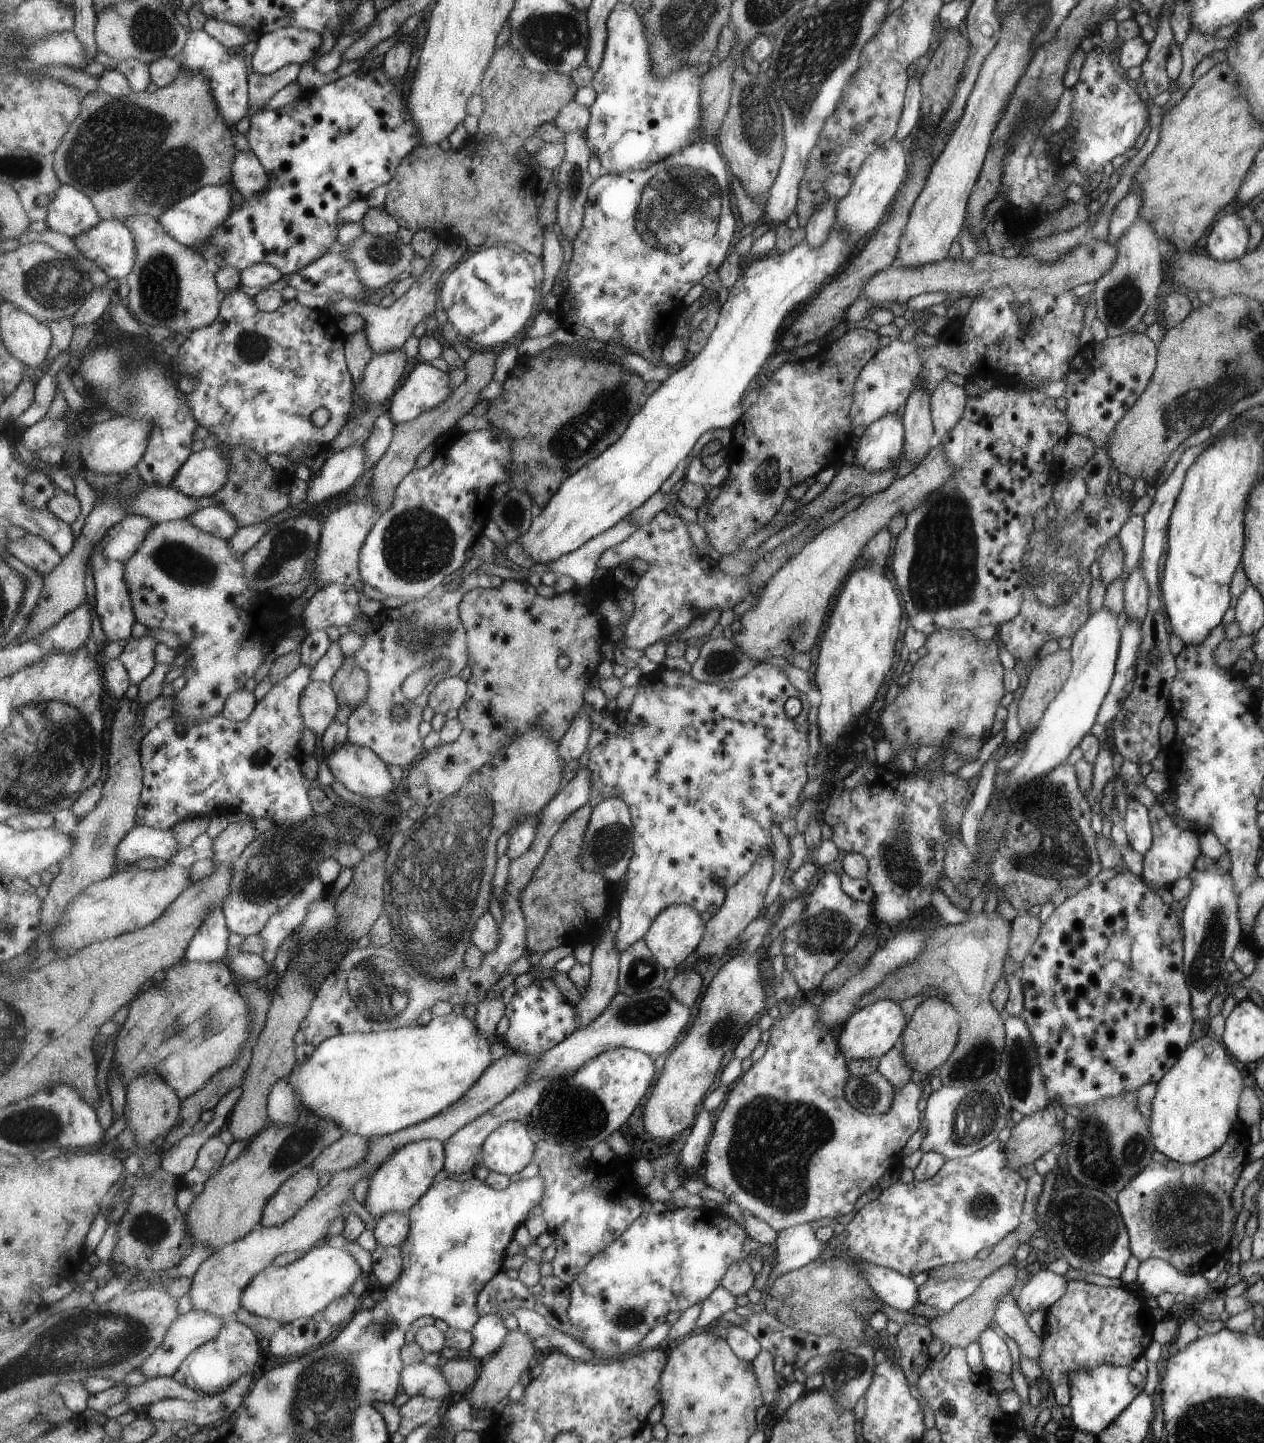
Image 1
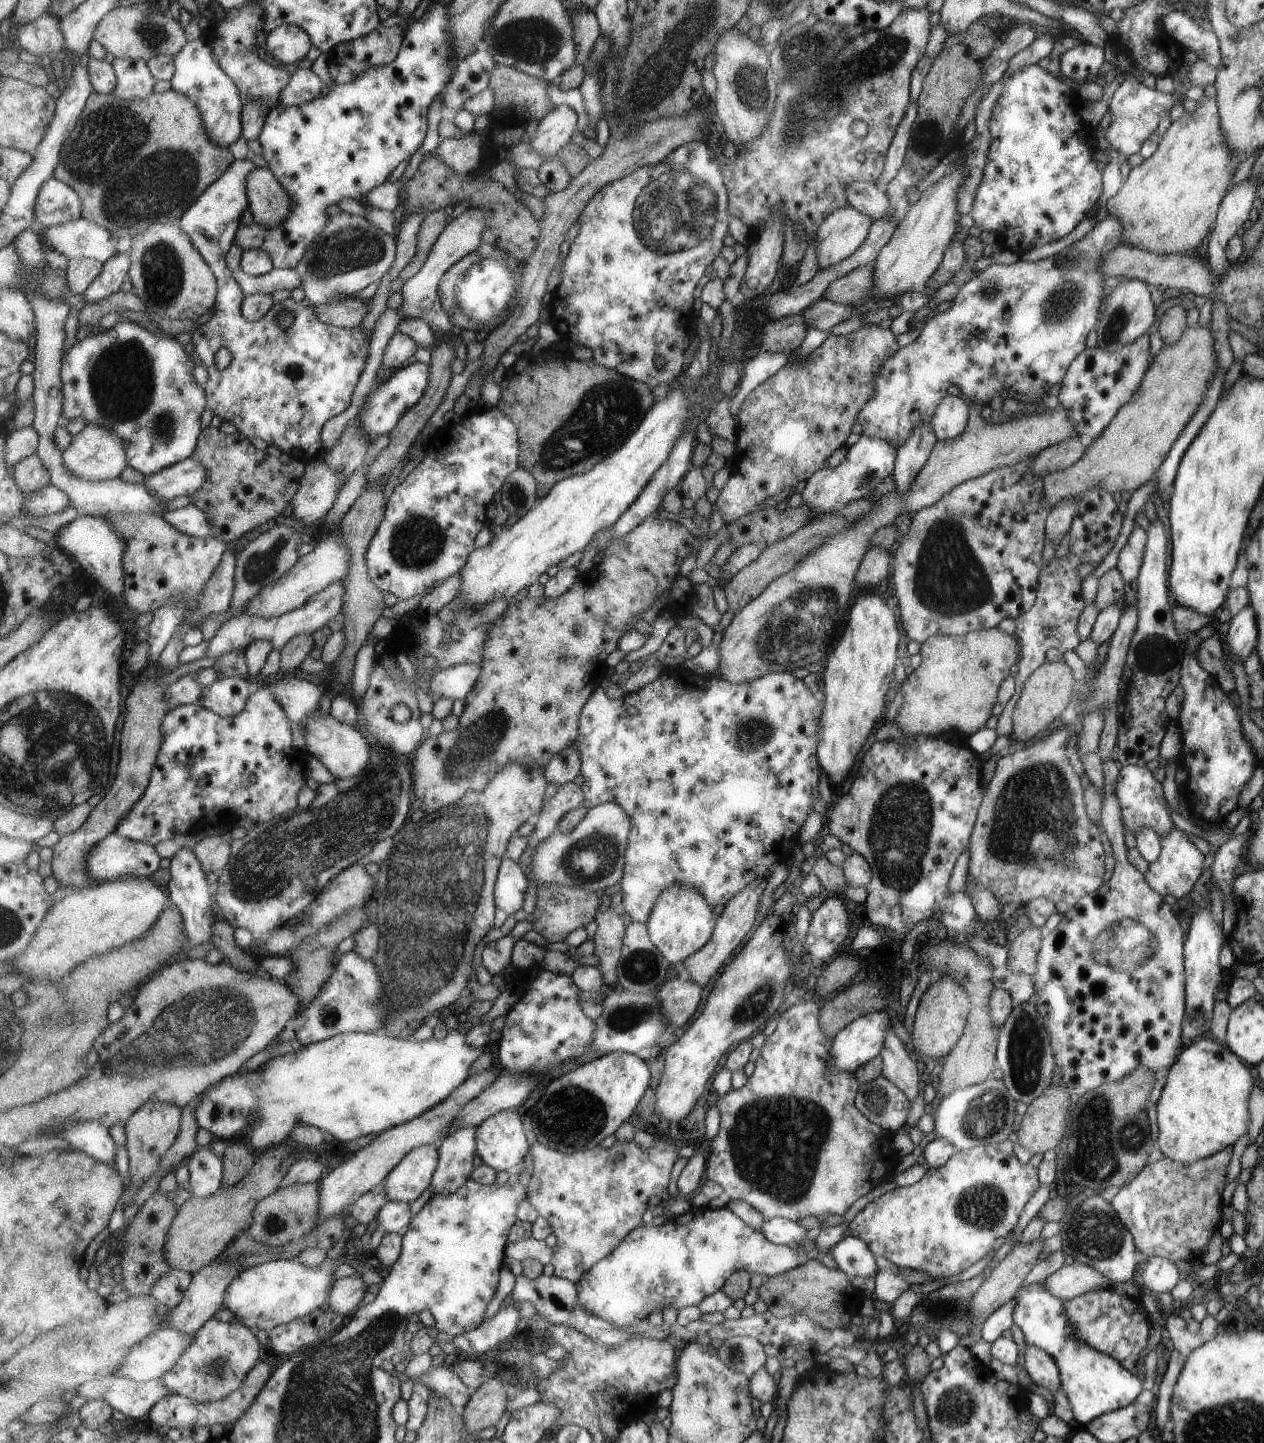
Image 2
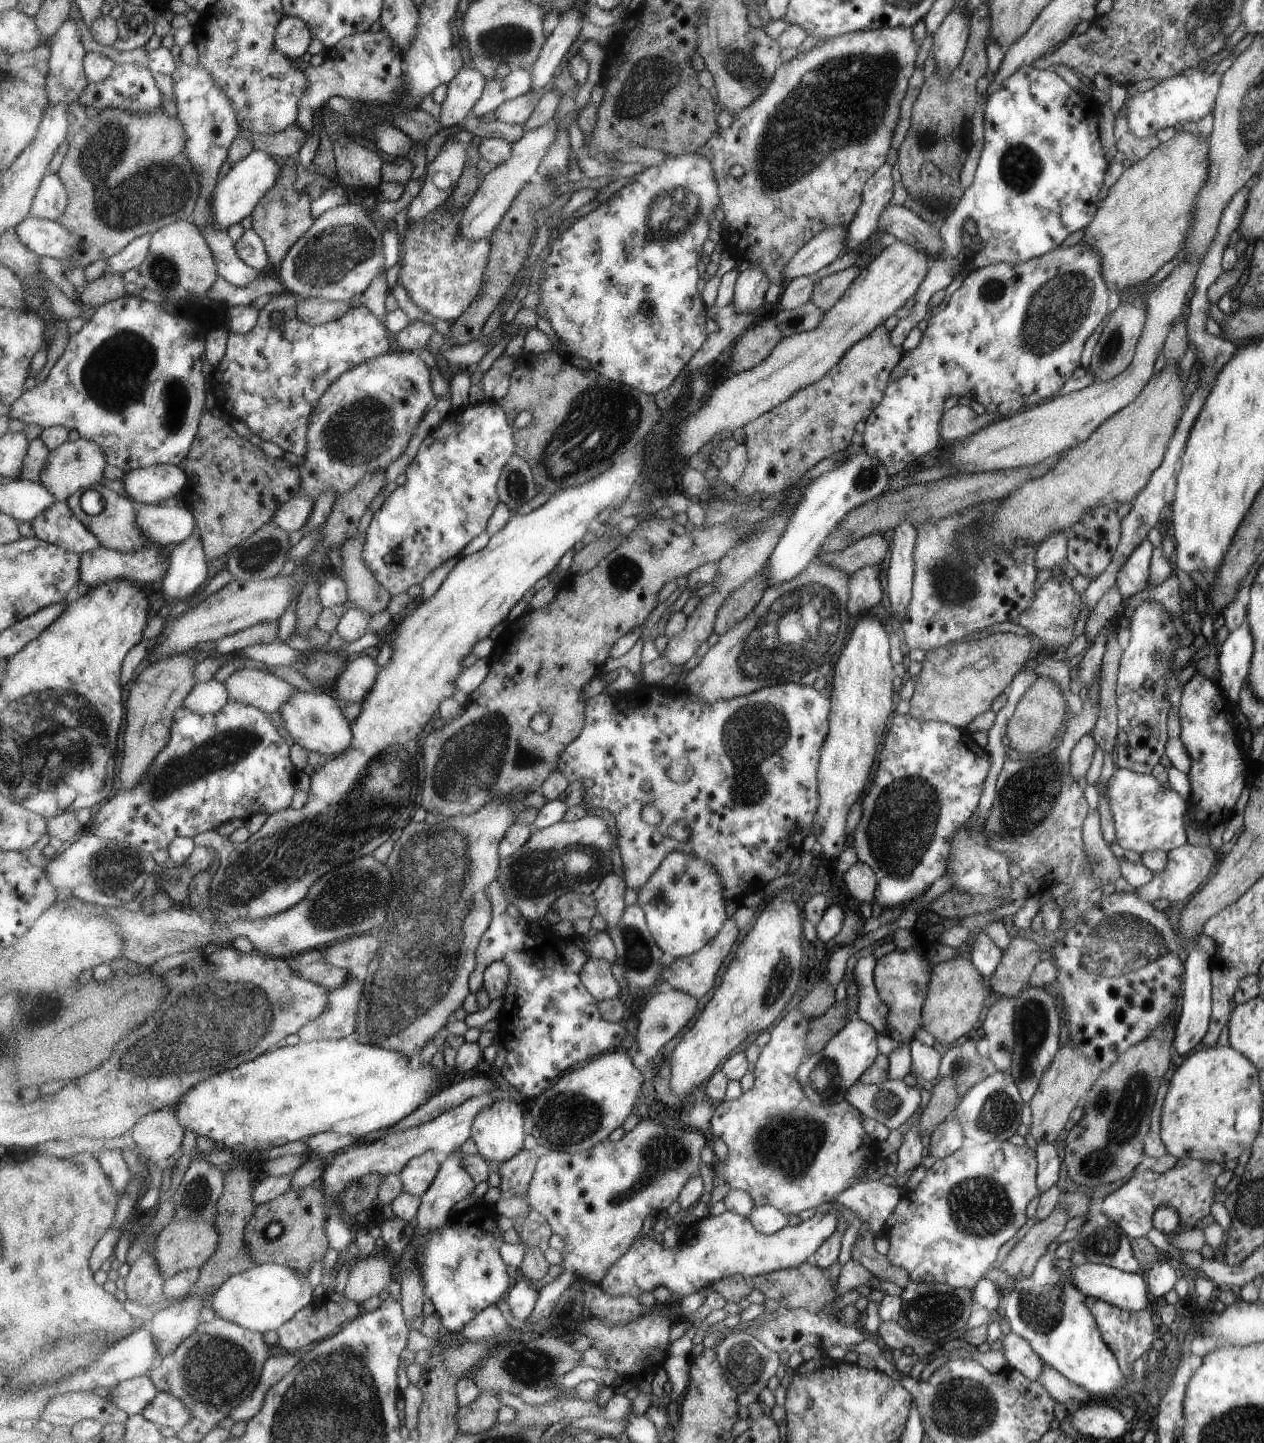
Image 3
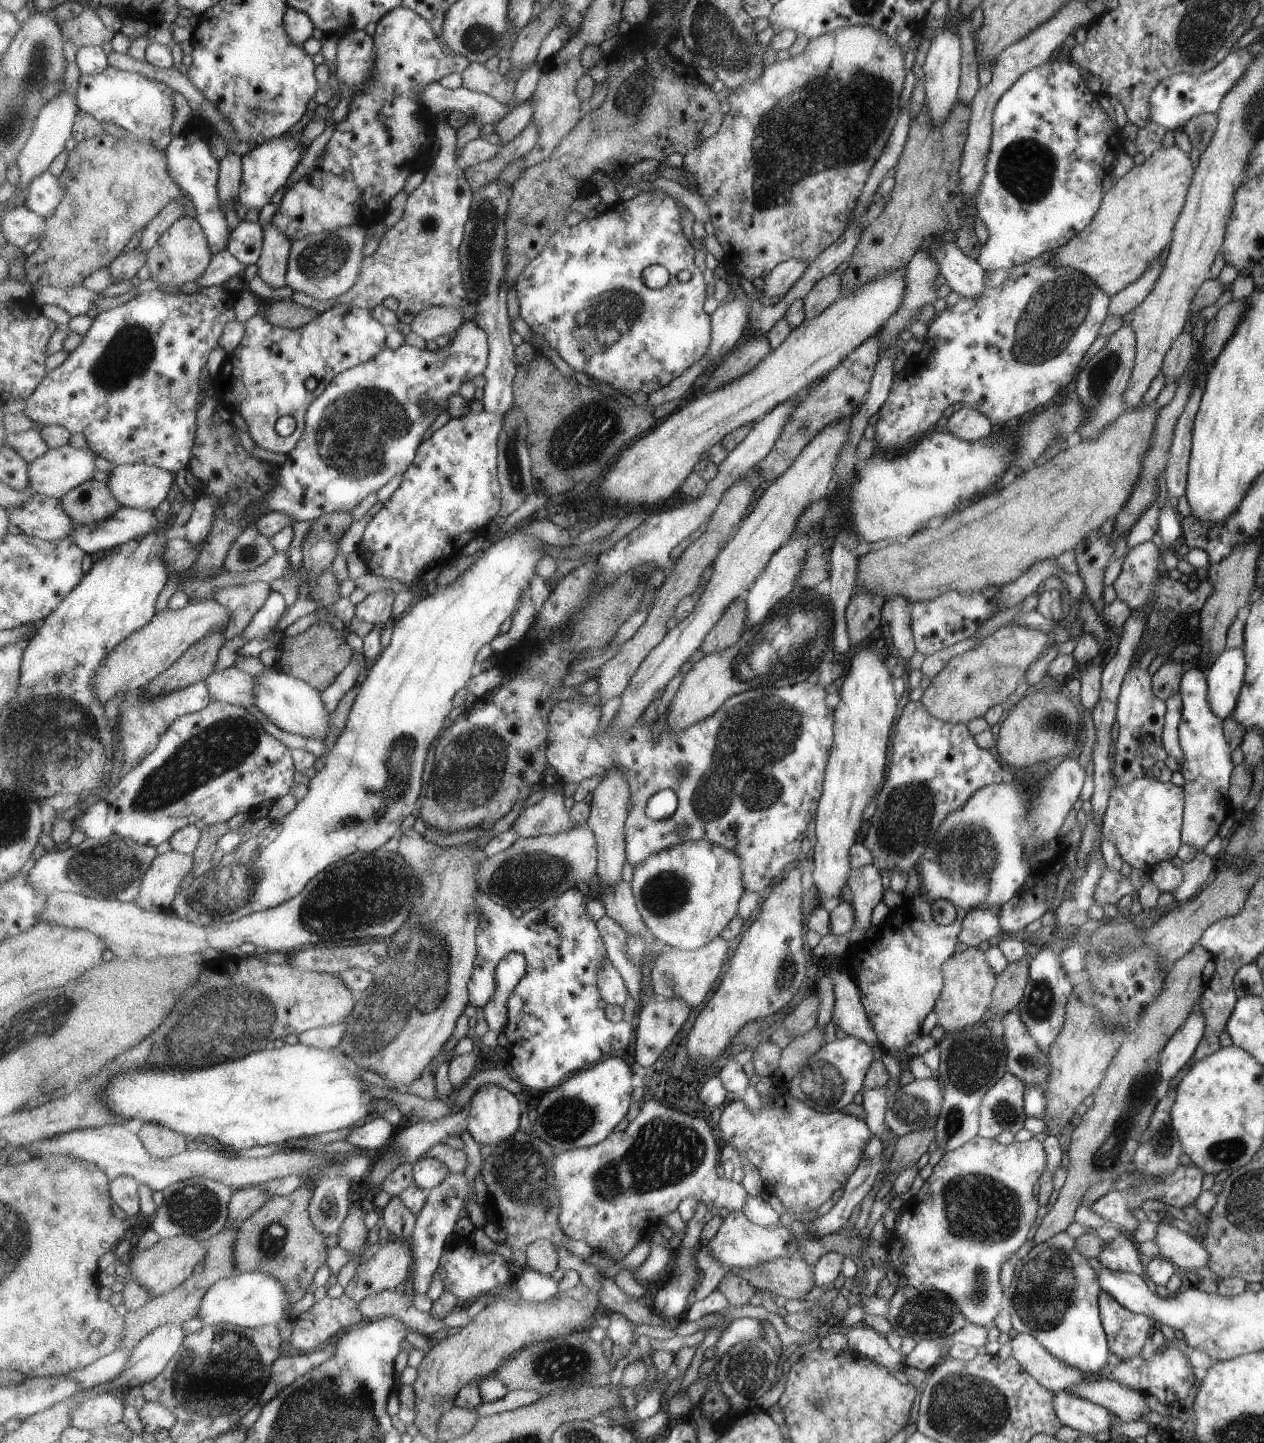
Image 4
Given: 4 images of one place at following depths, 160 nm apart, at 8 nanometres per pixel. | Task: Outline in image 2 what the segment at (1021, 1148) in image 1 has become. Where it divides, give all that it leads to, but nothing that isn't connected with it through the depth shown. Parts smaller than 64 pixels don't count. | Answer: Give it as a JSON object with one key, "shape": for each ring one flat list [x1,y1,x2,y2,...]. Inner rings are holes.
{"shape":[[1051,1082,1026,1106,1021,1123,1015,1129,1017,1143,1031,1154,1043,1154,1056,1146,1065,1130,1065,1113,1071,1108,1070,1095,1063,1082]]}

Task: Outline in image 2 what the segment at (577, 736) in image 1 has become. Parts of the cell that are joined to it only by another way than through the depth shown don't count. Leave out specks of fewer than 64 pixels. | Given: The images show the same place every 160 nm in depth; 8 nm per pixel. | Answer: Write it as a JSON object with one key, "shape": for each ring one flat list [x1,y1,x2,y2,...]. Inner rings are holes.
{"shape":[[576,745,560,752,544,770,548,782,559,787,575,780,579,774,582,774,582,760]]}

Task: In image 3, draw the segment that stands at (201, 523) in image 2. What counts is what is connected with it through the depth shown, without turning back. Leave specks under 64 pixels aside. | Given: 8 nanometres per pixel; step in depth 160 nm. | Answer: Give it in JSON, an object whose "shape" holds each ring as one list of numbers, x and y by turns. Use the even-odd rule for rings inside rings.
{"shape":[[139,505,137,524,157,545,176,546,197,531,195,515,185,508]]}

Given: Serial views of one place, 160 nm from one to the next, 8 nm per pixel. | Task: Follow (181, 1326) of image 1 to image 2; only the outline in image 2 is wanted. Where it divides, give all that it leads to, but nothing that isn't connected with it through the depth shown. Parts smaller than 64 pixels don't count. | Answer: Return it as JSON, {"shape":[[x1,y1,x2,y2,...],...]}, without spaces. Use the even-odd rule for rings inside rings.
{"shape":[[160,1325,143,1340,134,1344,115,1375,136,1381,159,1379,176,1363,192,1339,193,1337]]}

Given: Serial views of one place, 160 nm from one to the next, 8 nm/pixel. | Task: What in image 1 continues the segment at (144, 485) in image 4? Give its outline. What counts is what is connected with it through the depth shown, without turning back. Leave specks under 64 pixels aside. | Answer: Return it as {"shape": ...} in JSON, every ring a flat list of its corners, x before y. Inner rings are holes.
{"shape":[[217,446,194,452,170,486,193,498,212,497,228,477,228,455]]}

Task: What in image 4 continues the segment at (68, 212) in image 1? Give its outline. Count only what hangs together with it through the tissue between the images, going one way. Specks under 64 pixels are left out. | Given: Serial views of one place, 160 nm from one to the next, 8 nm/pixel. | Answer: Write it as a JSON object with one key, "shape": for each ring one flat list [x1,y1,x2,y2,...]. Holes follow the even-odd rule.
{"shape":[[45,171,28,188,25,206,41,216,49,216,62,203,64,192,60,177]]}

